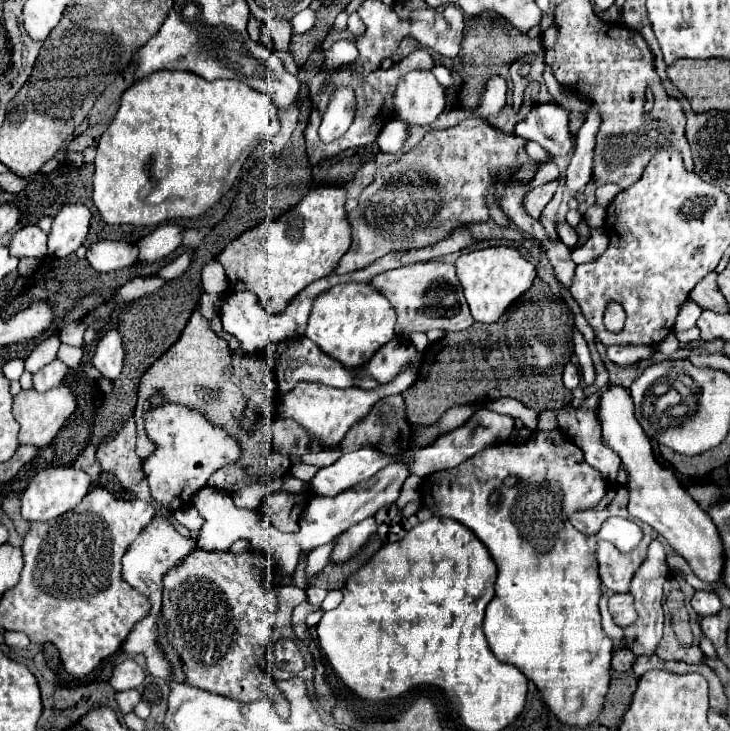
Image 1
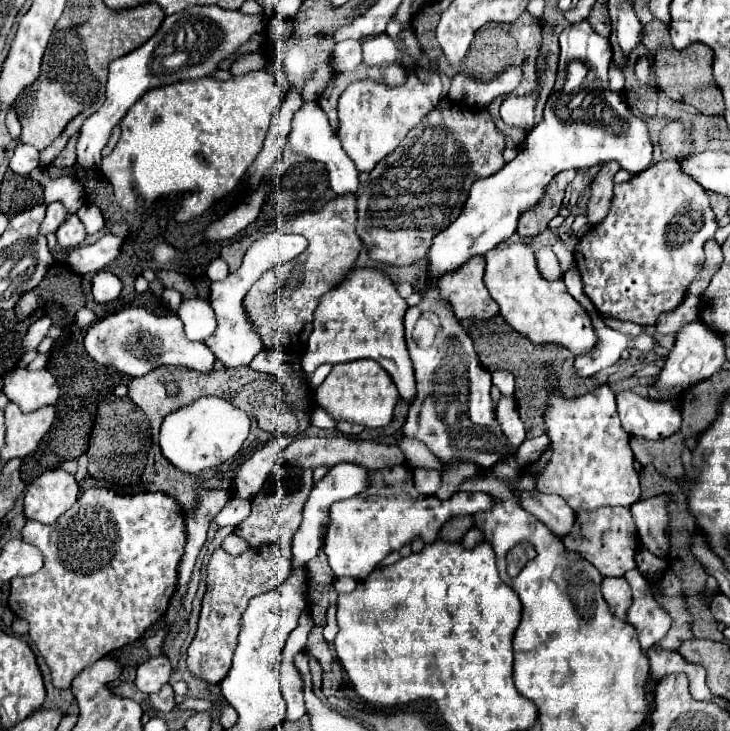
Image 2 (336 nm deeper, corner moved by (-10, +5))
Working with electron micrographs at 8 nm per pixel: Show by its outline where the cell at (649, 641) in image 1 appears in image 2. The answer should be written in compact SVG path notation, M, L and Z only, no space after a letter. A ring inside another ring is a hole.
M637 568L629 570L625 580L633 592L633 604L627 610L627 622L635 626L641 650L647 652L667 634L671 628L671 616L667 610L663 610L663 606L659 606L659 602L655 602L649 580Z

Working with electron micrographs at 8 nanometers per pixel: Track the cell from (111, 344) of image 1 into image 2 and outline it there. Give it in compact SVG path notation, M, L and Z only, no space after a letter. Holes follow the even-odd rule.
M131 306L95 322L87 330L83 346L91 360L101 366L111 366L131 378L145 376L157 366L187 366L199 372L209 372L215 362L213 352L203 342L187 340L179 316L155 316L143 306Z

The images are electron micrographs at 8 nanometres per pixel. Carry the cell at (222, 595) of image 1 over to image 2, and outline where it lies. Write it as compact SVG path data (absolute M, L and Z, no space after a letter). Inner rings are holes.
M275 544L249 548L241 556L231 556L221 546L215 548L207 564L207 590L201 602L199 628L187 650L187 668L195 676L199 676L209 684L213 682L217 684L227 676L237 646L237 636L241 630L243 610L247 608L251 598L267 590L273 590L279 582L287 578L289 572L291 572L291 560L283 558L279 546Z

